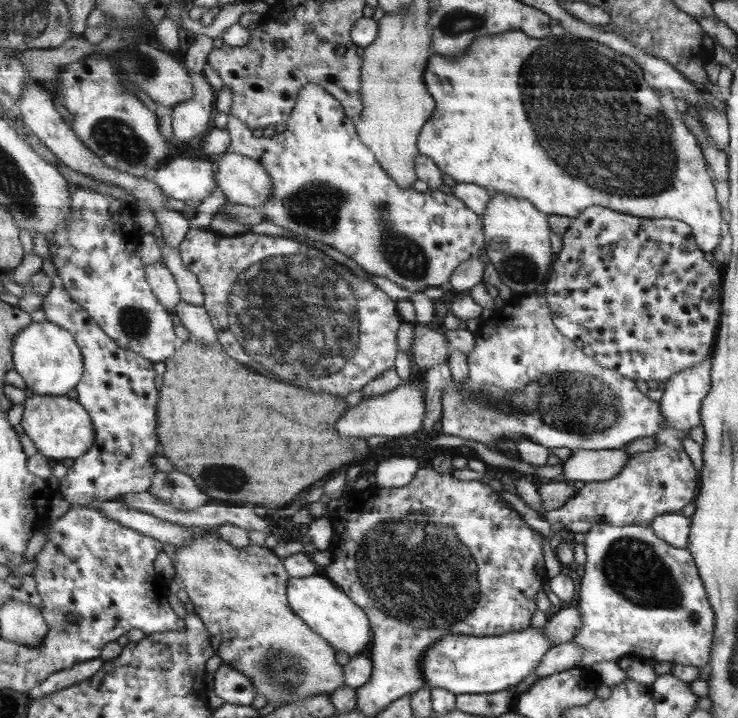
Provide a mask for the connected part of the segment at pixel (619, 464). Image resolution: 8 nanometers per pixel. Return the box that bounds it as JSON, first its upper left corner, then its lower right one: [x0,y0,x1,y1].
[562,449,630,483]

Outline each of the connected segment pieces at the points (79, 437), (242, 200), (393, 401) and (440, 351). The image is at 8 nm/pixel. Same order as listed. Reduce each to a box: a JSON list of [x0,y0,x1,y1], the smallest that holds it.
[[22,394,97,463],[217,151,274,207],[338,385,426,440],[411,324,452,370]]

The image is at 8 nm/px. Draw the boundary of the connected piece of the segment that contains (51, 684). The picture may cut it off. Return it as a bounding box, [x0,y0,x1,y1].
[29,657,104,700]

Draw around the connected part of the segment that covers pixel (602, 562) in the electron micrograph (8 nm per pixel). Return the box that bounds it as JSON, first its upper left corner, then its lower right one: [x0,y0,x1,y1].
[572,525,715,668]

